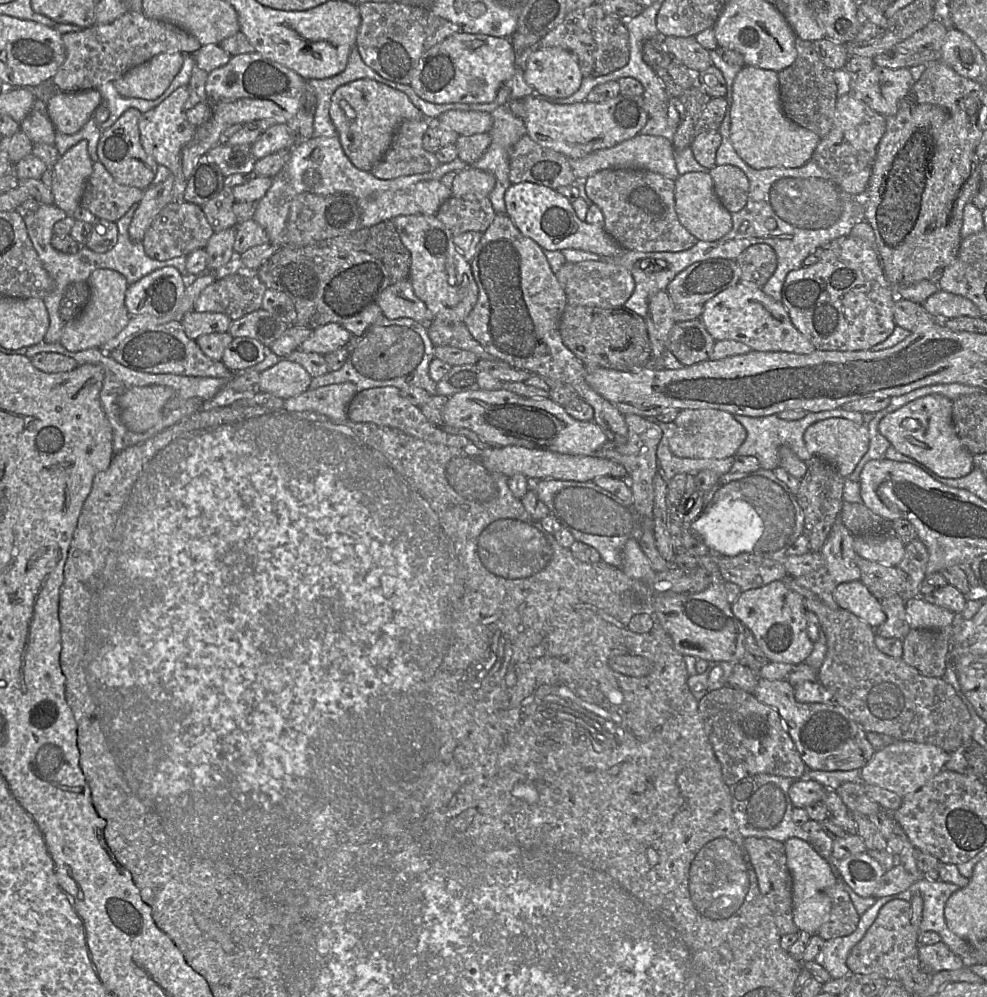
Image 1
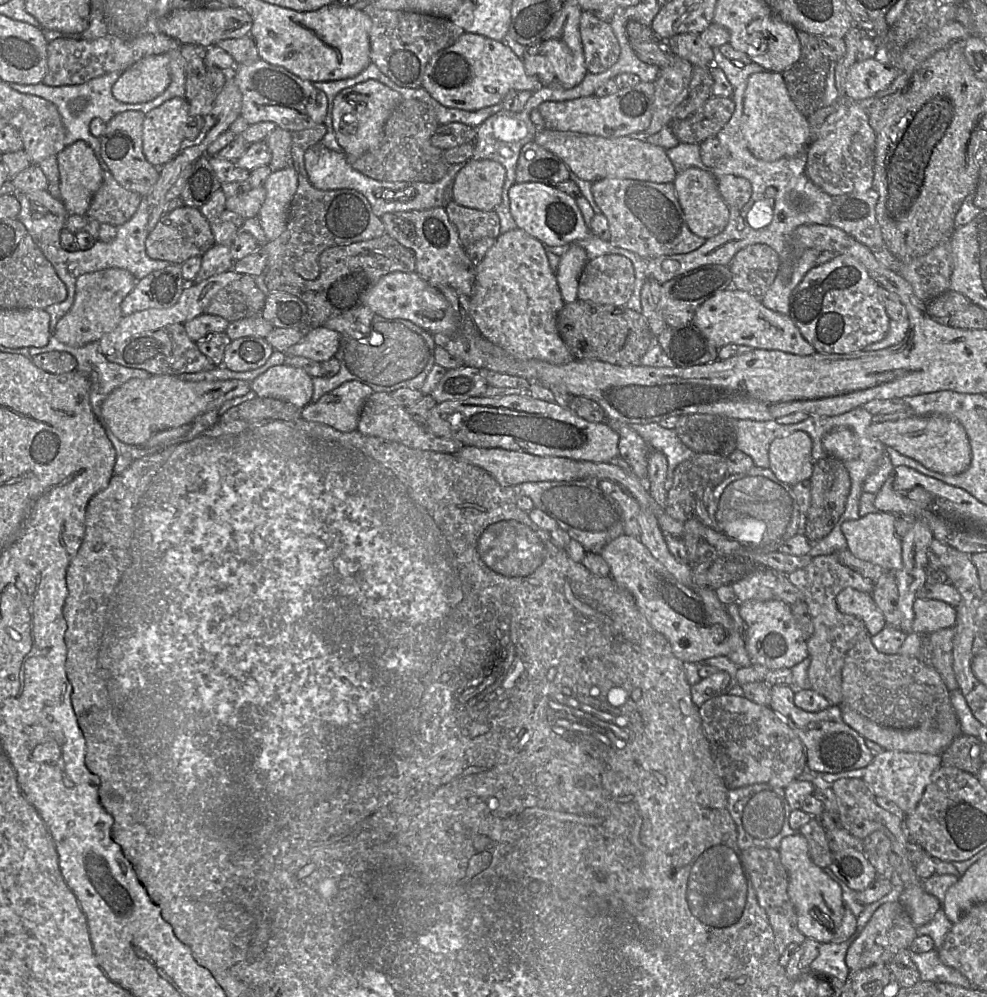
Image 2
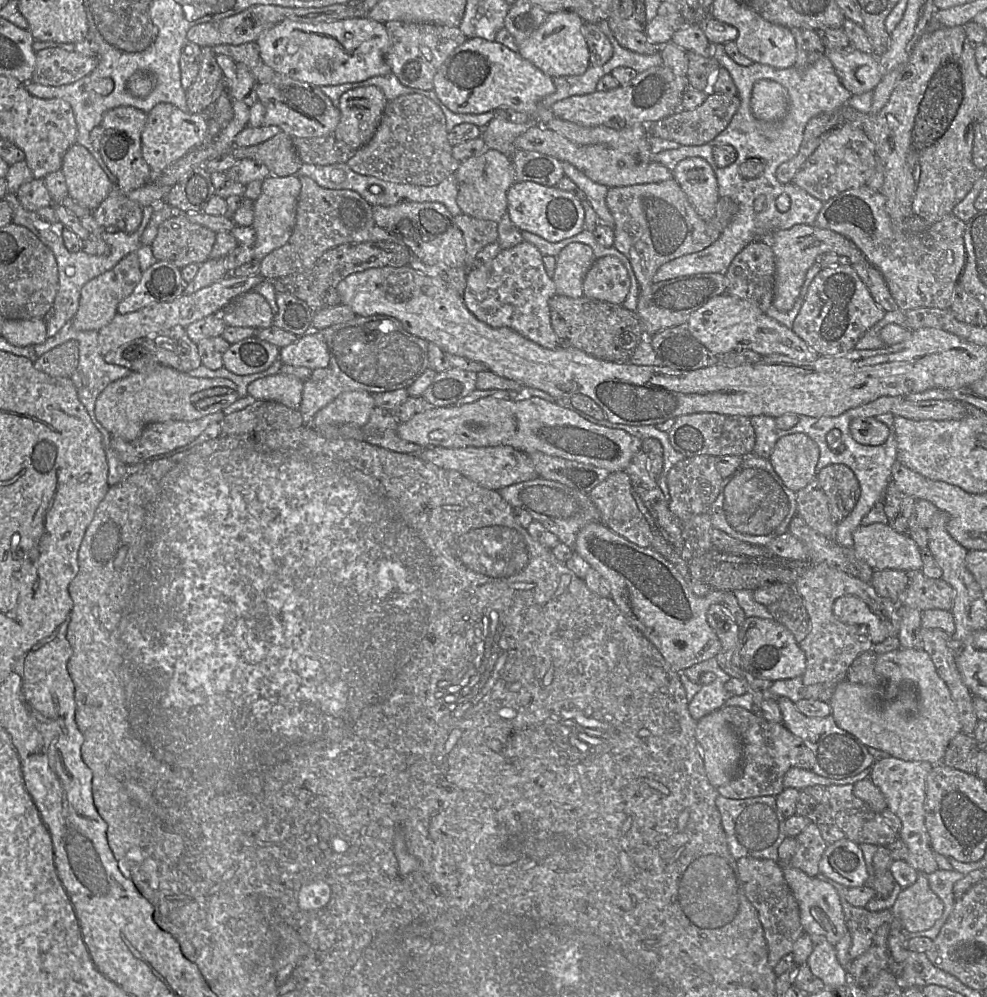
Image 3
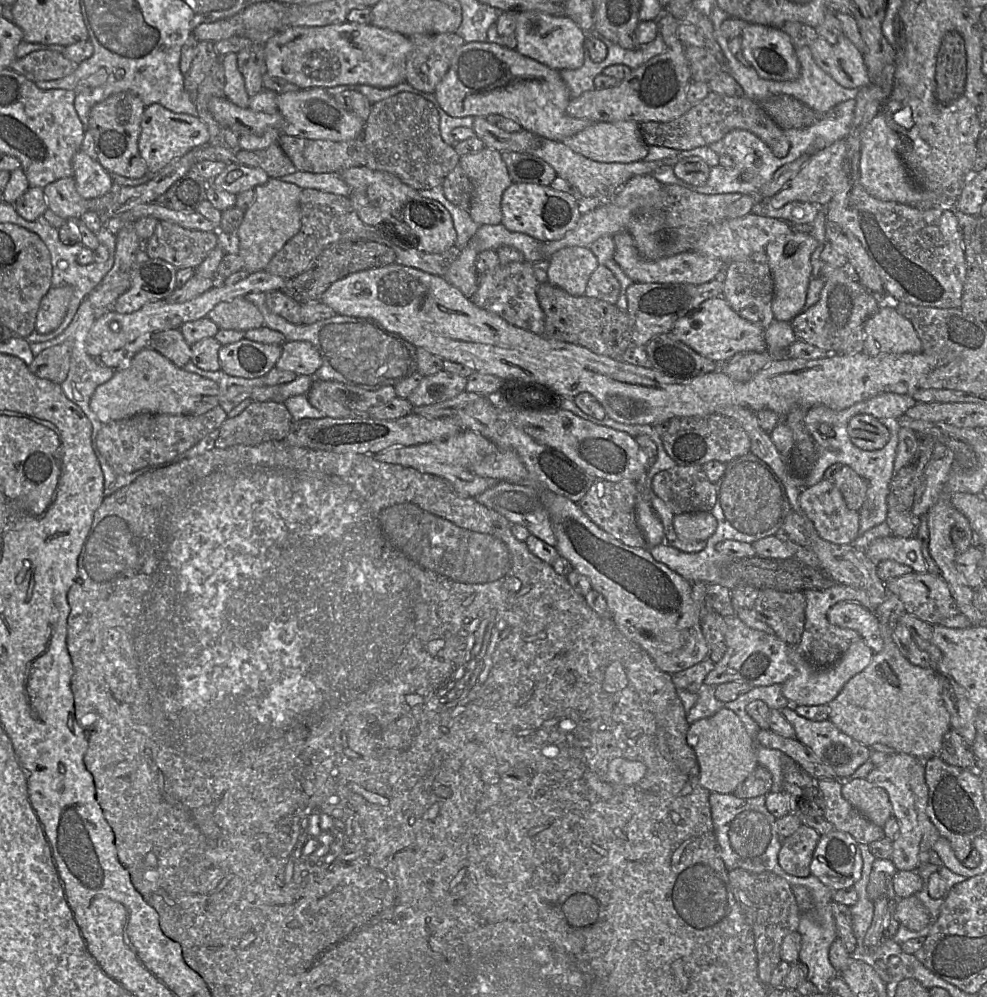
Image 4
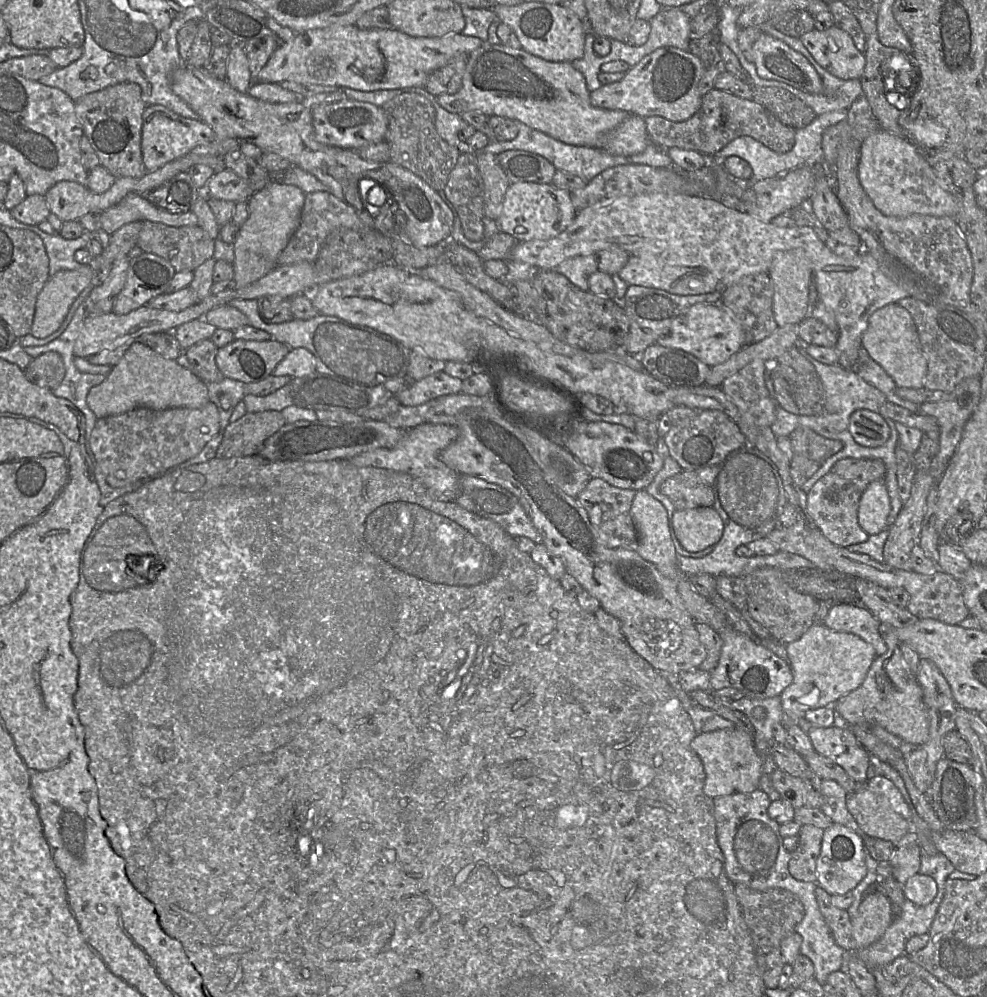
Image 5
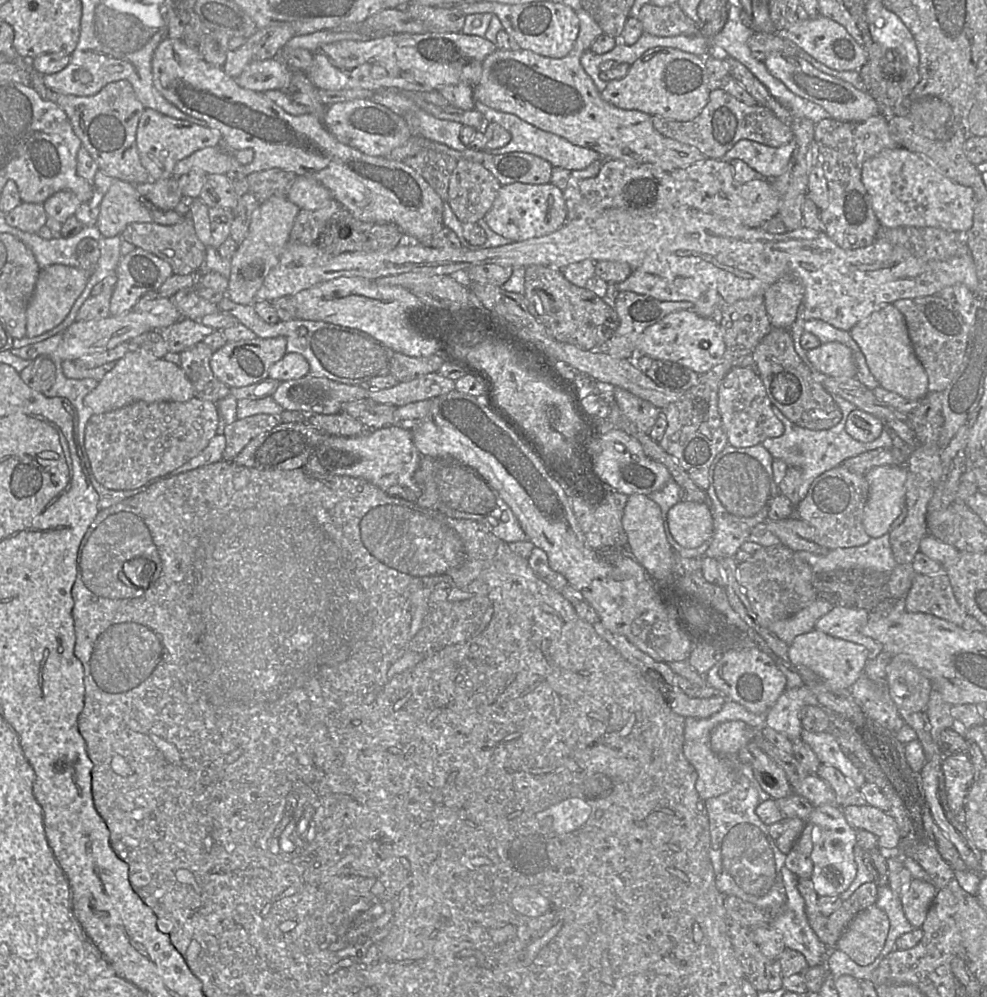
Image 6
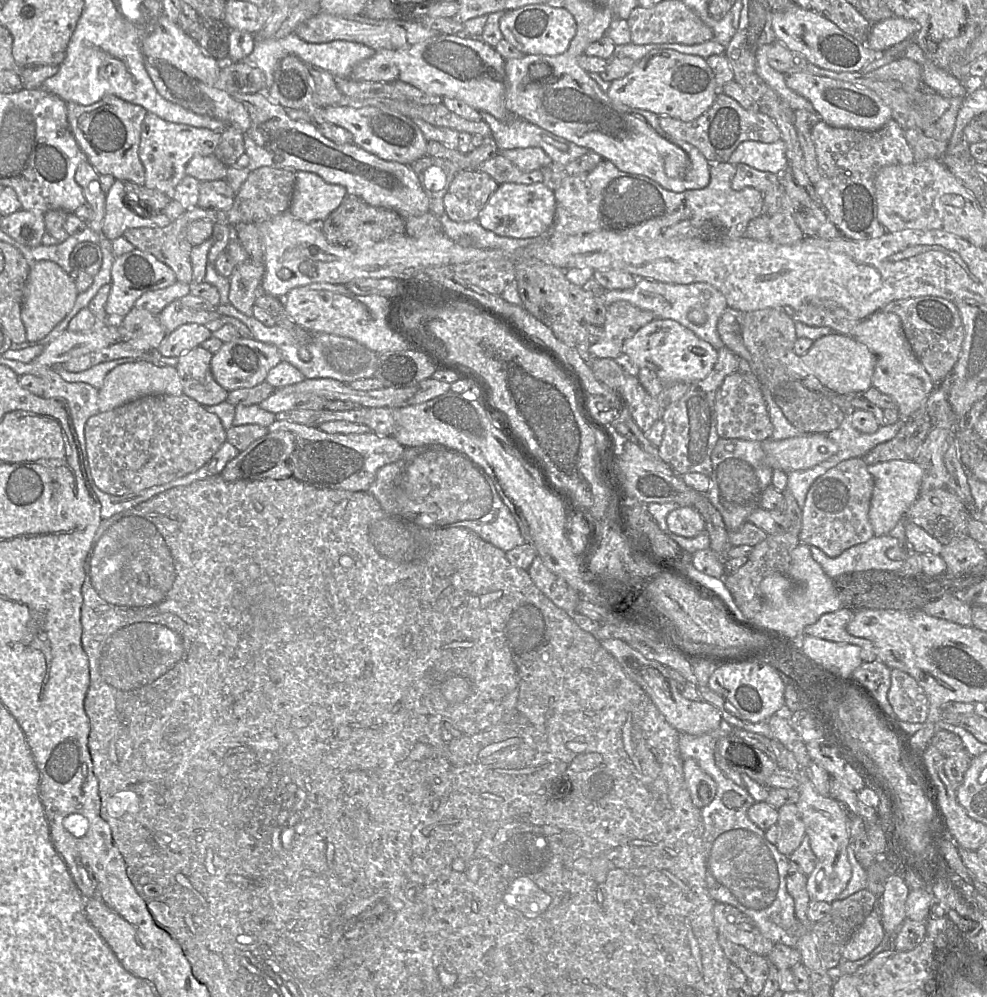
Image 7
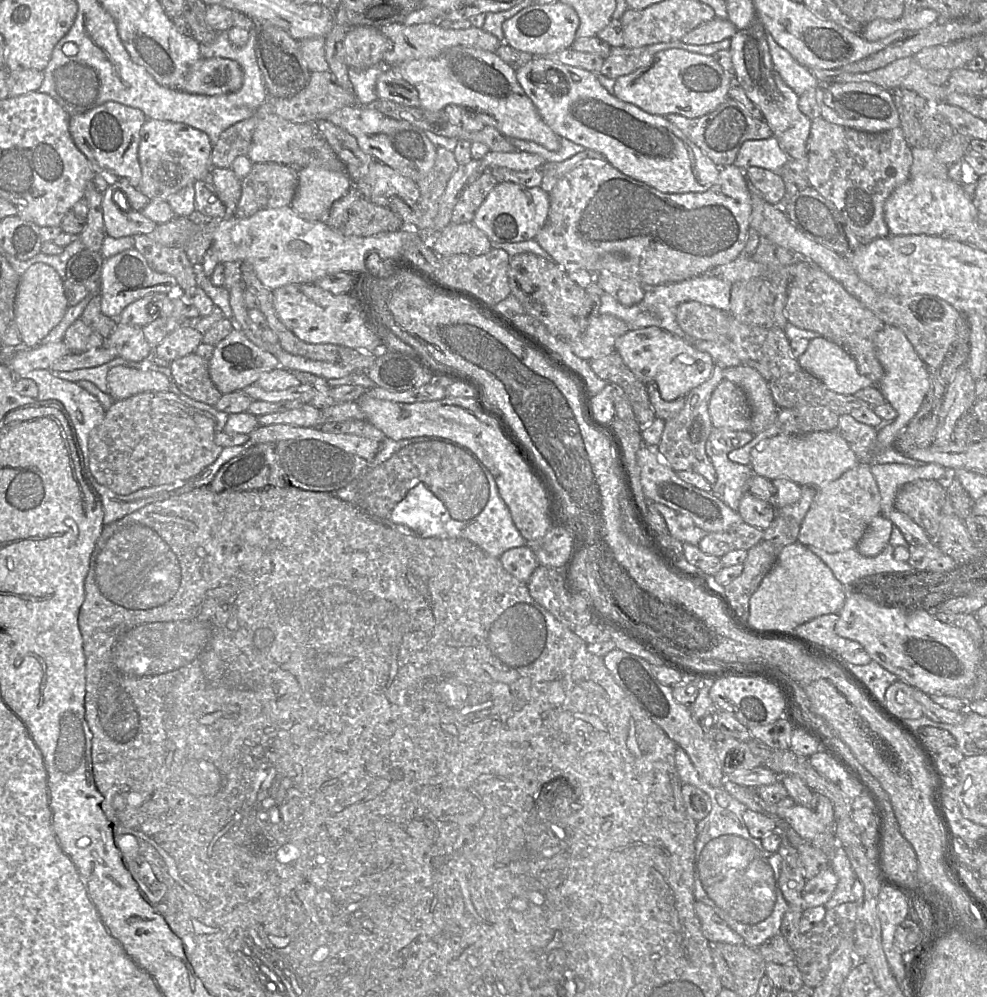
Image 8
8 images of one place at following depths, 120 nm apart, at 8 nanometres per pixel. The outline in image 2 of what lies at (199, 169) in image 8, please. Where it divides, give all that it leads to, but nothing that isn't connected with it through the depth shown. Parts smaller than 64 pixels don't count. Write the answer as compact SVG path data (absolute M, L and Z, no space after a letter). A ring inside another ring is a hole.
M174 97L145 114L142 131L143 153L153 166L164 166L180 150L185 140L195 139L204 125L202 116L189 115L189 103L184 98Z

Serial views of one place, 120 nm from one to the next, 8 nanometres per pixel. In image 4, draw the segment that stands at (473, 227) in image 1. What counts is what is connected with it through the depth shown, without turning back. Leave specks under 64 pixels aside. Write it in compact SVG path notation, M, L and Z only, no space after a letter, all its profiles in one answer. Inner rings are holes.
M468 242L444 275L446 281L458 288L467 298L471 298L478 289L479 274L475 265L478 254Z

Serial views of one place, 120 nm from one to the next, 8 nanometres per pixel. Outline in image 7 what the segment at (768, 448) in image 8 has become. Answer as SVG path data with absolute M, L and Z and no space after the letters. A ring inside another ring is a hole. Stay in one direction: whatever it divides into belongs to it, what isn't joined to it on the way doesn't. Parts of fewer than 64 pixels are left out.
M825 433L762 442L764 463L786 473L812 468L837 453L837 444Z

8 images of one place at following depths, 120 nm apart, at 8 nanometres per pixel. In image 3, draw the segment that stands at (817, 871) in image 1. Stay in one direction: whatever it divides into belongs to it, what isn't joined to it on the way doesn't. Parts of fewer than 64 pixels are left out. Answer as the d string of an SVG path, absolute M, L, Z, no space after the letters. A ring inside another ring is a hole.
M786 837L778 848L778 862L781 865L784 877L798 903L801 924L804 932L808 934L823 935L835 946L841 938L848 932L846 919L839 895L836 889L829 883L809 876L802 870L792 867L789 862L794 855L797 847L795 837Z

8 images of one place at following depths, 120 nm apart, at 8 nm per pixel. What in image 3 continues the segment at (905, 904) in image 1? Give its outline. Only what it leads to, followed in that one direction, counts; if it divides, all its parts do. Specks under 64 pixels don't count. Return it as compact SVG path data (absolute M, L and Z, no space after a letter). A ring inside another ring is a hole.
M853 906L850 919L846 925L851 934L849 956L854 960L866 952L872 944L875 933L884 923L897 928L897 920L890 909L869 911L866 907Z

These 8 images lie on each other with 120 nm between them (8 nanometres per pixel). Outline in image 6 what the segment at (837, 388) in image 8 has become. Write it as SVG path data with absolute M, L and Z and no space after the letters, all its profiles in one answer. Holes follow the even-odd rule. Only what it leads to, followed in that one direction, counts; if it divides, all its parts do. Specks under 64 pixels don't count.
M840 342L823 343L807 351L808 360L822 374L834 378L856 377L852 351Z

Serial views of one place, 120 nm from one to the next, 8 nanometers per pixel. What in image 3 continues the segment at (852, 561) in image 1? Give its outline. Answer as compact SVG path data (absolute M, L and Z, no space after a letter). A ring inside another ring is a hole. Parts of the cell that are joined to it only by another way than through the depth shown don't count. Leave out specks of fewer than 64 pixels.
M812 563L797 579L793 587L801 596L810 619L810 630L799 643L806 657L806 668L802 676L805 686L820 683L839 683L846 679L847 672L854 659L864 651L873 650L873 642L868 637L868 630L860 633L857 627L862 624L847 624L833 614L833 603L842 595L855 595L865 601L879 617L889 636L898 636L900 617L898 603L877 594L871 583L865 582L840 569L824 563Z

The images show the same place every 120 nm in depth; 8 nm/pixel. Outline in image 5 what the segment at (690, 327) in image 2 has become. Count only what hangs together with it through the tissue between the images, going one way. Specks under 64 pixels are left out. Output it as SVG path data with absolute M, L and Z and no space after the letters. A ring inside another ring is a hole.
M654 343L643 351L642 367L651 376L672 387L705 384L711 367L680 349Z

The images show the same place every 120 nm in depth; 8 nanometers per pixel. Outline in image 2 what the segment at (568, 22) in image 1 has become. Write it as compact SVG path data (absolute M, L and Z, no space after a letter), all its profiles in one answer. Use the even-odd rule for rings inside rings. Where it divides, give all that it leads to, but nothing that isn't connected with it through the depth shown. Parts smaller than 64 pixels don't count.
M582 11L579 31L589 73L602 73L617 62L620 45L609 22Z

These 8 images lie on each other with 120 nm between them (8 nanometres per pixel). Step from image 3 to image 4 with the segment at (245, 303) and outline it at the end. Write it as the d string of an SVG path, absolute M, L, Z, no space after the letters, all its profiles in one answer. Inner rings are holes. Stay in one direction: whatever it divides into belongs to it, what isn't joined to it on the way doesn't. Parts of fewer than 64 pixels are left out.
M245 297L217 304L207 316L220 329L245 332L264 326L264 317L260 310Z

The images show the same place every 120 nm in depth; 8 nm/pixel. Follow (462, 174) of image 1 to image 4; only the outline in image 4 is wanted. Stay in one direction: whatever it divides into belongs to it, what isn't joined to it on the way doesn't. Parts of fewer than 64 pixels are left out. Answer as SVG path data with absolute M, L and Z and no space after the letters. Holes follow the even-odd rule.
M485 147L480 152L460 156L459 164L472 184L472 196L468 209L471 219L480 226L500 224L502 195L512 184L501 152Z

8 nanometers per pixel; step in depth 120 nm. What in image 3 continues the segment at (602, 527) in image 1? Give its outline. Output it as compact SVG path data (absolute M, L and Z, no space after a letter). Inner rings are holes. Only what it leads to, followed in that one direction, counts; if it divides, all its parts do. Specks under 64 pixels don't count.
M537 477L497 490L514 509L527 511L532 519L556 535L559 542L573 548L578 532L586 524L600 522L600 514L589 495L569 488L559 482Z

